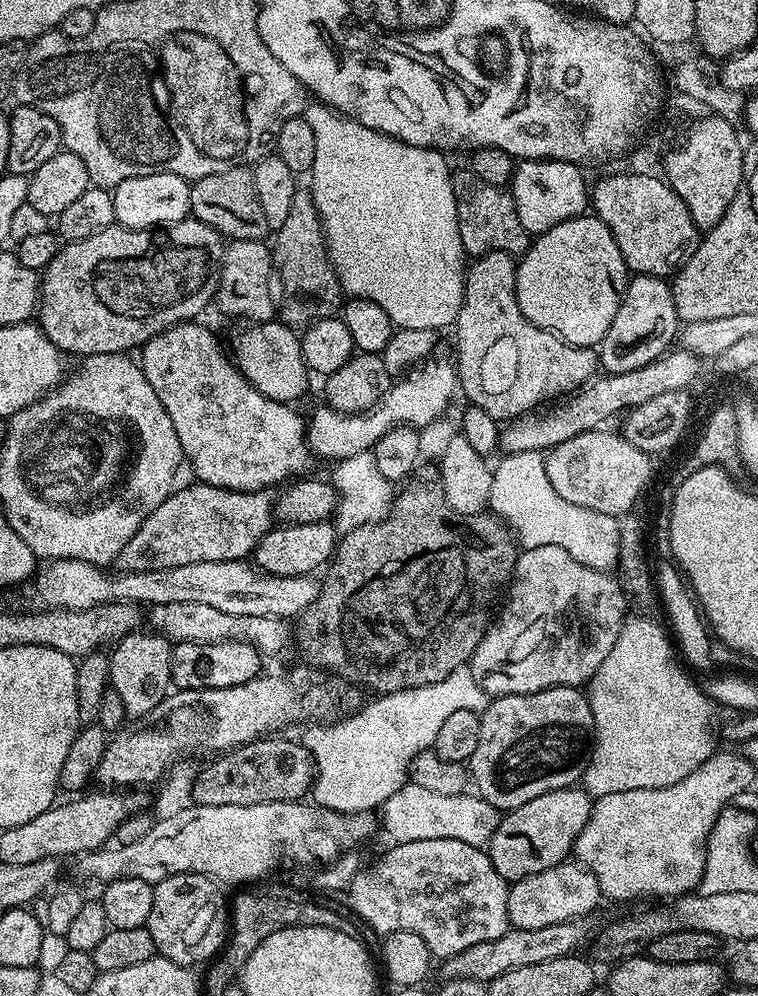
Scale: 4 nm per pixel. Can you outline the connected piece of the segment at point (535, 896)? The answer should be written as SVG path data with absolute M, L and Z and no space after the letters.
M565 862L558 866L550 866L550 870L542 870L538 874L530 874L526 878L515 881L508 889L508 923L518 930L538 930L541 926L554 926L554 922L570 922L587 917L588 912L596 908L596 903L601 903L598 878L590 874L590 870L581 868L575 862Z

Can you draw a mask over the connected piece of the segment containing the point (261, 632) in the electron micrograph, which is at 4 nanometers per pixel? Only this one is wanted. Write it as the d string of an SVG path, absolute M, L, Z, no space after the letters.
M202 602L153 604L150 612L152 612L151 627L176 644L186 642L213 644L223 640L241 640L254 645L257 652L268 657L278 655L287 644L291 645L294 640L294 632L289 621L278 616L235 616L226 614L215 606L202 606Z

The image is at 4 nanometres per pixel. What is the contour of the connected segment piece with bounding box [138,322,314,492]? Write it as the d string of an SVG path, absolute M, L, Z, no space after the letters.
M185 322L176 324L172 328L168 328L165 332L160 332L152 340L147 340L142 351L138 356L138 364L142 369L143 379L150 382L150 386L154 386L154 394L158 394L160 399L159 407L166 414L170 414L170 422L174 422L174 434L178 434L178 442L184 451L183 459L192 467L192 472L197 481L201 484L209 484L210 486L218 486L219 488L229 488L230 490L242 490L243 492L256 492L259 488L271 489L272 484L283 485L285 482L291 481L293 478L300 478L305 475L304 472L311 466L314 461L314 453L308 446L308 437L306 435L306 420L302 415L299 416L295 412L291 403L283 404L277 400L266 398L266 394L258 394L258 390L254 390L254 386L250 386L250 382L236 367L235 363L224 353L224 348L220 345L220 340L201 322Z

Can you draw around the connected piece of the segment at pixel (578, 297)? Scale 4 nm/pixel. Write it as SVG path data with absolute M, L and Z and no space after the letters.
M585 214L539 233L529 243L516 265L516 297L522 314L526 314L534 326L561 336L567 344L579 348L596 348L606 330L610 330L614 314L618 314L618 306L629 279L630 273L622 258L622 250L618 250L618 242L614 242L614 234L610 234L606 222L602 222L595 214Z

